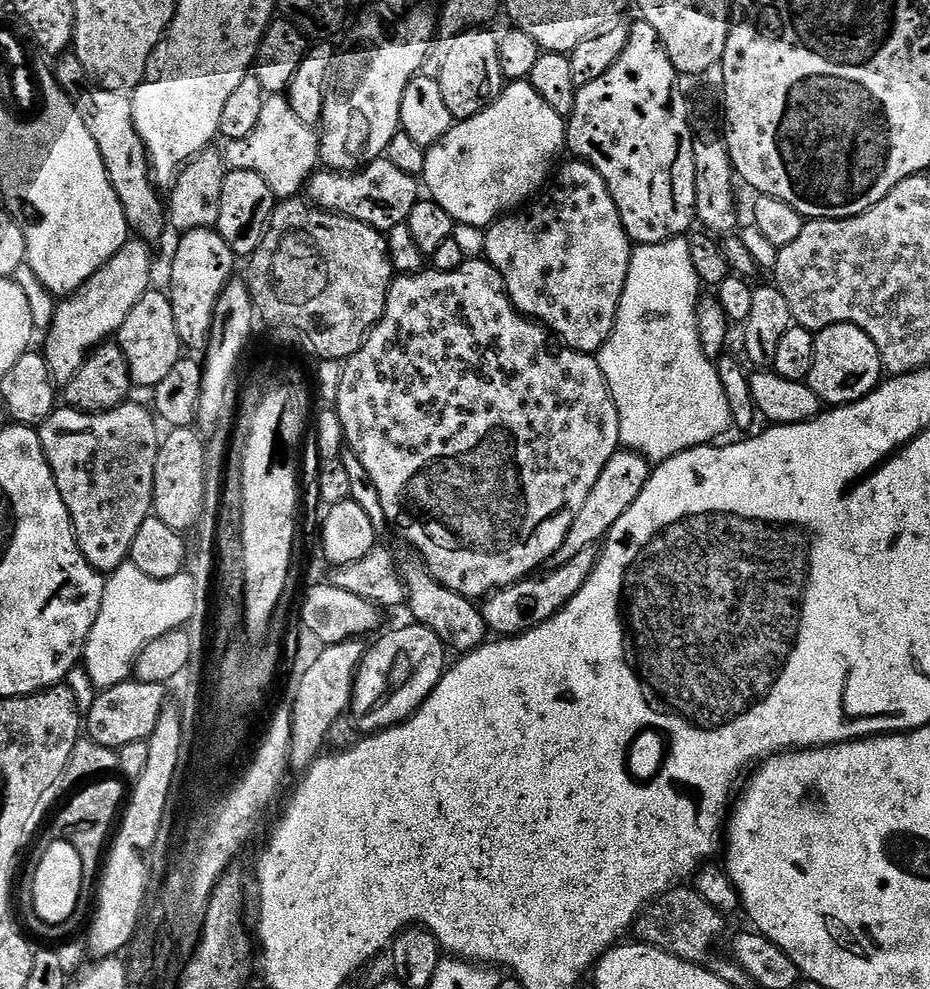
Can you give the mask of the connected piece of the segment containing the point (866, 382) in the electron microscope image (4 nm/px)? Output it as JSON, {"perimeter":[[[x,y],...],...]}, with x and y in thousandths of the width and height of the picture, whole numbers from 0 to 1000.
{"perimeter":[[[895,328],[876,337],[875,370],[867,387],[890,411],[917,408],[933,400],[948,384],[944,350],[927,333],[917,328]]]}

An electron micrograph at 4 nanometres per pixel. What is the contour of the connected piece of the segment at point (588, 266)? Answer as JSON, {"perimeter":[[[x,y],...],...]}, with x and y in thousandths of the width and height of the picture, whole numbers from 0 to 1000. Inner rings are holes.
{"perimeter":[[[616,161],[614,165],[615,166],[609,167],[602,175],[599,173],[597,177],[592,179],[591,185],[588,187],[584,197],[573,201],[567,208],[560,209],[549,216],[539,218],[532,226],[528,228],[528,230],[519,236],[519,239],[522,238],[522,256],[519,255],[519,258],[523,260],[525,266],[531,269],[531,273],[535,273],[535,277],[540,281],[540,285],[546,294],[546,300],[549,301],[551,308],[555,310],[557,314],[563,316],[565,320],[571,322],[573,325],[580,326],[590,337],[599,336],[599,338],[611,347],[608,349],[610,349],[614,355],[641,358],[644,357],[646,350],[654,345],[654,339],[658,337],[658,332],[662,329],[662,319],[667,312],[669,293],[673,289],[673,277],[675,276],[677,265],[680,264],[682,248],[680,244],[675,242],[673,233],[669,229],[669,220],[665,216],[665,208],[652,188],[647,176],[643,176],[643,172],[639,172],[626,162]]]}

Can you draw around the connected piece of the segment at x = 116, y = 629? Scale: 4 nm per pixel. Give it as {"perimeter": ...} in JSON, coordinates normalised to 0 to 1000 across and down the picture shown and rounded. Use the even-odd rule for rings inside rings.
{"perimeter":[[[141,568],[126,574],[112,587],[112,600],[110,601],[110,613],[105,617],[105,625],[95,642],[95,648],[90,654],[88,674],[97,681],[99,693],[105,697],[122,696],[133,691],[143,683],[144,672],[151,658],[166,645],[174,645],[188,635],[198,635],[201,627],[211,619],[211,586],[203,580],[195,580],[187,584],[171,586],[161,584],[161,580],[153,580],[148,572]]]}

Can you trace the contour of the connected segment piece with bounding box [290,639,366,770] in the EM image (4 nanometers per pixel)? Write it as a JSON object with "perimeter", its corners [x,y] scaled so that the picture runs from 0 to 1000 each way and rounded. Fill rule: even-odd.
{"perimeter":[[[378,646],[348,654],[338,673],[325,684],[316,698],[314,713],[314,755],[312,772],[315,778],[330,778],[331,774],[351,756],[352,739],[365,723],[375,719],[378,699],[383,693],[383,678],[391,667],[394,651],[390,646]]]}

